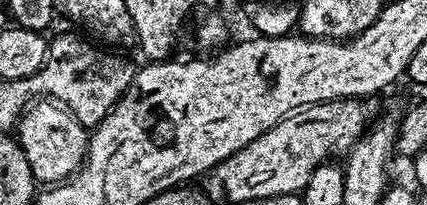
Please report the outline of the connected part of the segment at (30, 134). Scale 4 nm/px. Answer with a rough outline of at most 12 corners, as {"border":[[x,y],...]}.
{"border":[[54,101],[32,102],[17,138],[39,185],[82,168],[88,128]]}

